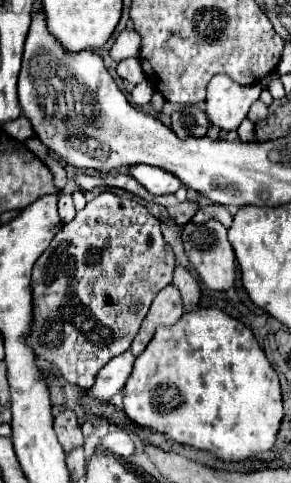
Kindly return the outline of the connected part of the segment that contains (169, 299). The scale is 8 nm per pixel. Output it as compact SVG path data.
M174 285L164 287L156 295L156 299L152 301L152 307L150 307L142 327L140 327L140 333L132 341L134 357L142 355L142 351L150 343L150 339L154 337L156 327L160 327L160 325L174 325L182 315L184 315L184 307L182 307L182 297L180 297L178 287L174 287Z

